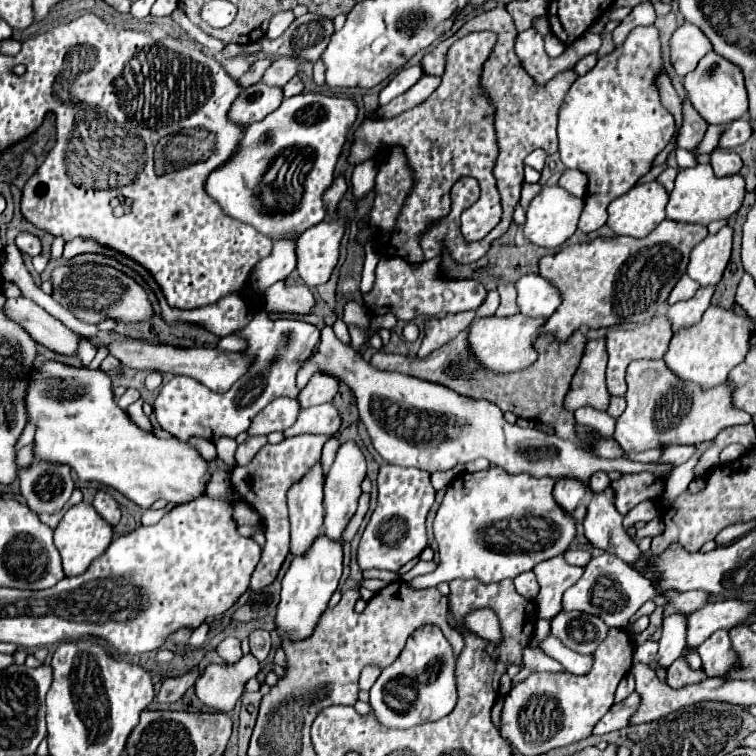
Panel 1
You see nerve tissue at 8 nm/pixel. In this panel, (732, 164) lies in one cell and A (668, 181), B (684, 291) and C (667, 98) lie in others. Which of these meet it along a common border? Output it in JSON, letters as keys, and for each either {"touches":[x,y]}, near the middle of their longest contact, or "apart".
{"A":"apart","B":"apart","C":"apart"}

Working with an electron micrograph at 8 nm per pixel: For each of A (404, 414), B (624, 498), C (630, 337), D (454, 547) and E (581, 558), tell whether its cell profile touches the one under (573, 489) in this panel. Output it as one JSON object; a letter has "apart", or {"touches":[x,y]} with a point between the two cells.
{"A":{"touches":[573,478]},"B":"apart","C":"apart","D":{"touches":[557,501]},"E":"apart"}

